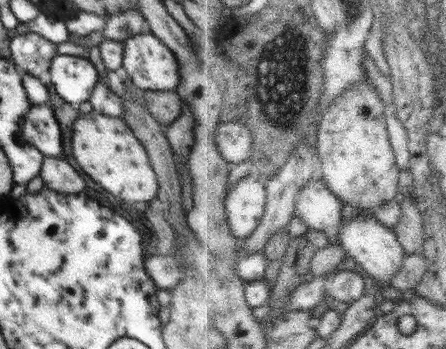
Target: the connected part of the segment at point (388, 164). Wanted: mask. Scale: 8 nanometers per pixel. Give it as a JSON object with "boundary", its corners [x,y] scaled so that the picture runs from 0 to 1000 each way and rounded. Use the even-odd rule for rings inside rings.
{"boundary":[[[818,221],[765,278],[715,361],[713,430],[726,510],[740,542],[798,599],[836,607],[897,553],[897,484],[890,436],[872,384],[865,295],[830,223]]]}

